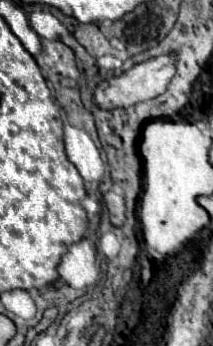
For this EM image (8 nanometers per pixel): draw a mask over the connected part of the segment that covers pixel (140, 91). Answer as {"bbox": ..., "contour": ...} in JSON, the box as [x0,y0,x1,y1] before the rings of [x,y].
{"bbox":[93,52,177,110],"contour":[[[169,52],[163,56],[155,56],[149,58],[145,62],[137,62],[135,66],[131,66],[127,72],[123,72],[119,78],[111,78],[111,80],[103,80],[95,92],[93,92],[93,100],[97,102],[97,106],[113,110],[113,108],[129,108],[141,100],[149,100],[153,96],[159,96],[161,92],[165,92],[169,80],[175,74],[175,62],[177,62],[177,54]]]}

